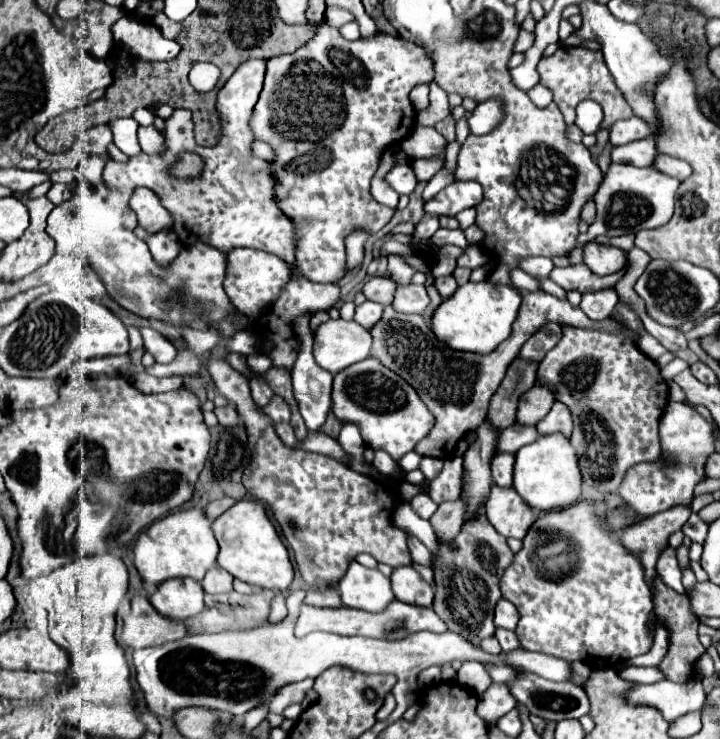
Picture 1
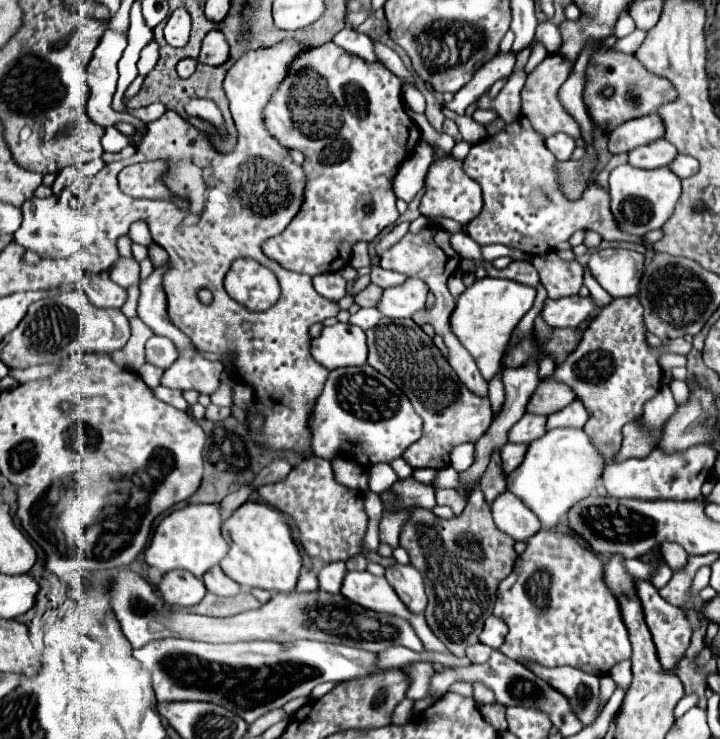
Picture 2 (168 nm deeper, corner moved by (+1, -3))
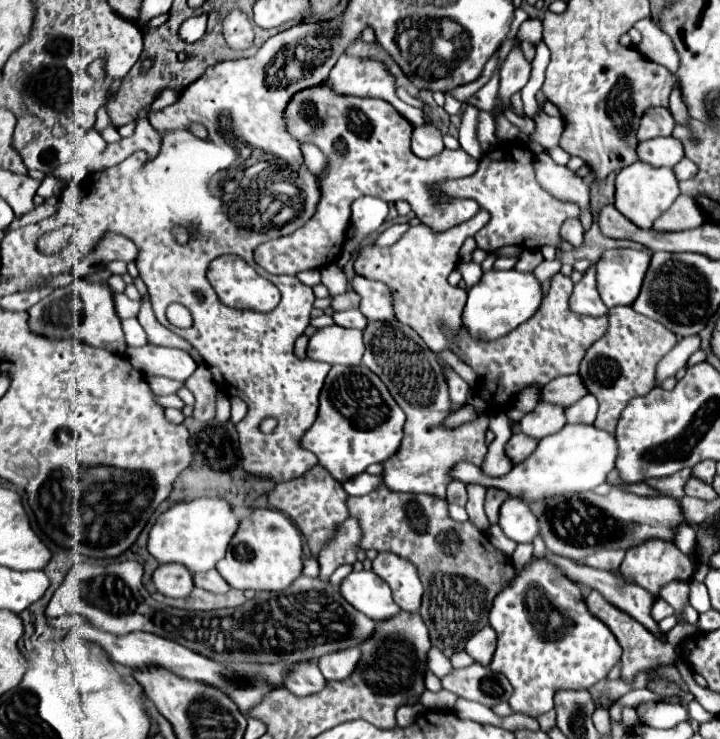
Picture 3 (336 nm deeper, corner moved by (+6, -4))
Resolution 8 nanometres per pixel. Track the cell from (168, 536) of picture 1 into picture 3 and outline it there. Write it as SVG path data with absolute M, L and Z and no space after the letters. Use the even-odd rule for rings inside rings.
M196 498L192 502L180 502L158 516L150 530L148 552L160 564L180 562L190 572L206 572L224 558L226 548L238 530L238 524L240 520L224 498Z

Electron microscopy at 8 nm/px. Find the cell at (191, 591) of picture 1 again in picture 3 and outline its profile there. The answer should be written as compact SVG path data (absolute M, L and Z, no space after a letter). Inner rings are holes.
M160 564L152 576L160 594L170 598L186 598L194 590L192 572L182 564Z

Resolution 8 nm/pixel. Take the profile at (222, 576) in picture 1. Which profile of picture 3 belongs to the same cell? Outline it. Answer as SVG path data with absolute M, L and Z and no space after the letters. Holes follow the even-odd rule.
M208 570L208 572L194 574L194 584L198 588L204 588L208 592L218 592L218 594L230 590L230 584L218 574L218 570Z

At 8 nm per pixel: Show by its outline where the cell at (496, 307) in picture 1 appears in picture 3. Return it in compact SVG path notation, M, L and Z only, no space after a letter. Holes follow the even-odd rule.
M490 270L482 276L482 280L470 288L468 302L462 312L462 322L468 326L470 334L478 340L494 340L500 338L526 320L530 320L544 300L542 284L532 272L518 270Z

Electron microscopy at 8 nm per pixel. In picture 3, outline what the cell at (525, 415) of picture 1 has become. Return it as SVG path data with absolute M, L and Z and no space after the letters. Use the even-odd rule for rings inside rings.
M572 374L572 376L558 376L554 382L546 384L546 390L542 390L542 400L572 406L586 394L588 390L582 384L582 378L578 374Z

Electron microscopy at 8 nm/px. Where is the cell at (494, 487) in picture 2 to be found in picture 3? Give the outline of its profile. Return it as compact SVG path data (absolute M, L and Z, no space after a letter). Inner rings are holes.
M488 488L488 494L486 494L486 516L490 520L490 524L498 524L498 512L500 512L500 506L502 502L508 498L506 492L498 490L498 488Z

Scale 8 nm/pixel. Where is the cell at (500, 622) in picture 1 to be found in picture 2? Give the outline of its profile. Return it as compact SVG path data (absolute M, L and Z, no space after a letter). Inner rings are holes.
M491 615L491 617L485 621L485 629L483 629L483 633L479 635L479 641L485 643L485 645L489 645L489 647L493 647L493 649L499 649L499 647L503 645L503 641L505 641L507 631L509 631L507 623L505 623L501 617Z

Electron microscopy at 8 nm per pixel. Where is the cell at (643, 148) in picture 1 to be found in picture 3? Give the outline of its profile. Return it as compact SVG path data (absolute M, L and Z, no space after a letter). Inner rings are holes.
M652 138L638 144L638 158L652 166L676 166L684 158L684 146L678 138Z

